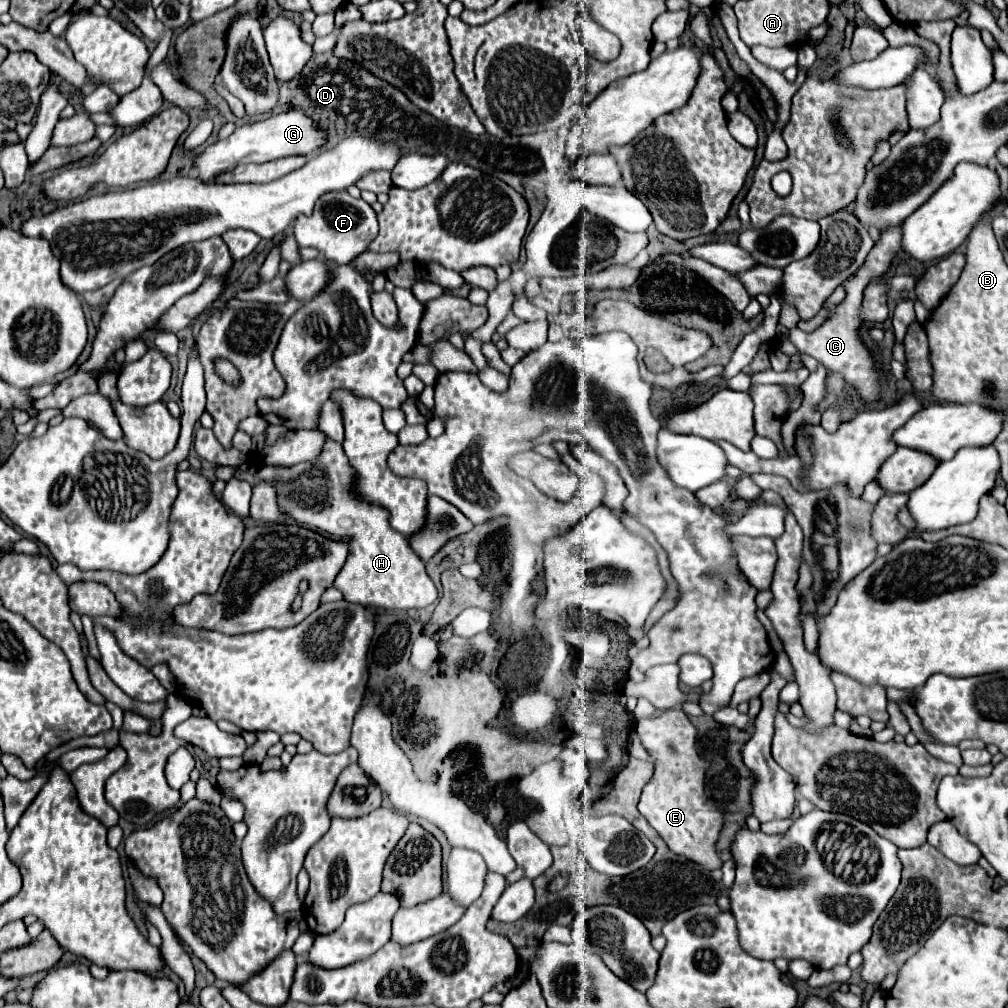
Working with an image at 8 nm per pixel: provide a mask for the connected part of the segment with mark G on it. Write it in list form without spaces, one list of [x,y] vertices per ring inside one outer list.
[[[288,111],[256,123],[236,127],[236,131],[228,139],[212,143],[210,147],[204,149],[204,153],[196,157],[196,169],[200,171],[200,177],[206,183],[212,183],[216,175],[224,171],[232,171],[242,163],[266,163],[290,155],[308,157],[310,153],[318,151],[322,145],[326,145],[326,131],[316,121],[308,119],[302,111]]]

